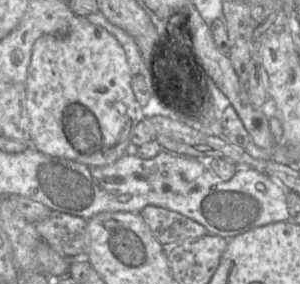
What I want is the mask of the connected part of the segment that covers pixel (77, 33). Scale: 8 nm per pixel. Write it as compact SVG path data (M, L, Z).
M73 16L66 34L38 38L25 82L30 145L42 154L87 166L101 167L116 162L127 153L131 131L142 119L142 106L131 89L132 76L125 51L117 39L85 17Z

